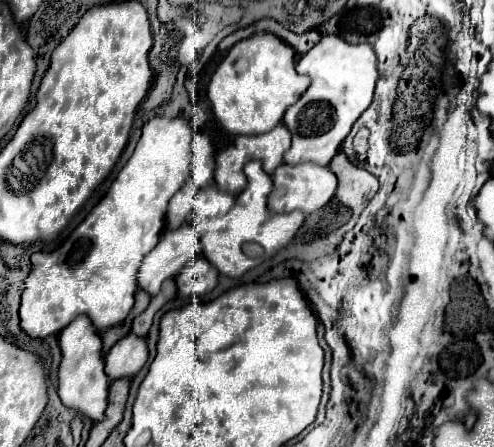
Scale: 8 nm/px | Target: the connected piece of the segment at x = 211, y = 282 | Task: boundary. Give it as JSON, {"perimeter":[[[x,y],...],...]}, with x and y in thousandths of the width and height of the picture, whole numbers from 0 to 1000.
{"perimeter":[[[407,573],[387,582],[358,617],[358,644],[370,662],[419,658],[435,640],[439,640],[439,604]]]}

